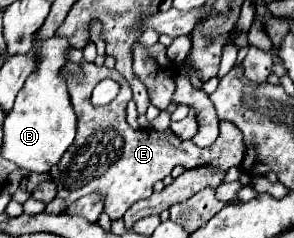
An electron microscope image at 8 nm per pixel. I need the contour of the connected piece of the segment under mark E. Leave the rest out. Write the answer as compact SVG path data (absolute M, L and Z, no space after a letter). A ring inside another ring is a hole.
M79 62L79 64L65 64L63 68L71 76L67 78L69 84L69 96L73 110L77 114L77 136L73 144L69 146L69 152L59 160L59 164L53 166L49 172L53 176L53 182L57 184L57 198L45 208L49 214L59 214L67 206L71 206L77 198L97 192L105 200L103 212L109 214L109 218L121 218L133 202L139 202L141 198L147 198L151 194L151 188L157 180L163 180L171 170L181 164L185 168L197 168L201 164L213 164L217 168L231 168L239 166L245 154L245 142L241 136L241 130L235 128L235 124L221 122L219 138L211 144L211 148L199 148L191 140L181 140L171 130L159 132L159 130L133 130L125 120L125 108L129 102L129 84L125 84L125 78L107 66L97 66L93 62ZM103 78L111 78L119 82L121 92L119 96L103 108L95 108L89 102L91 90L97 82Z

